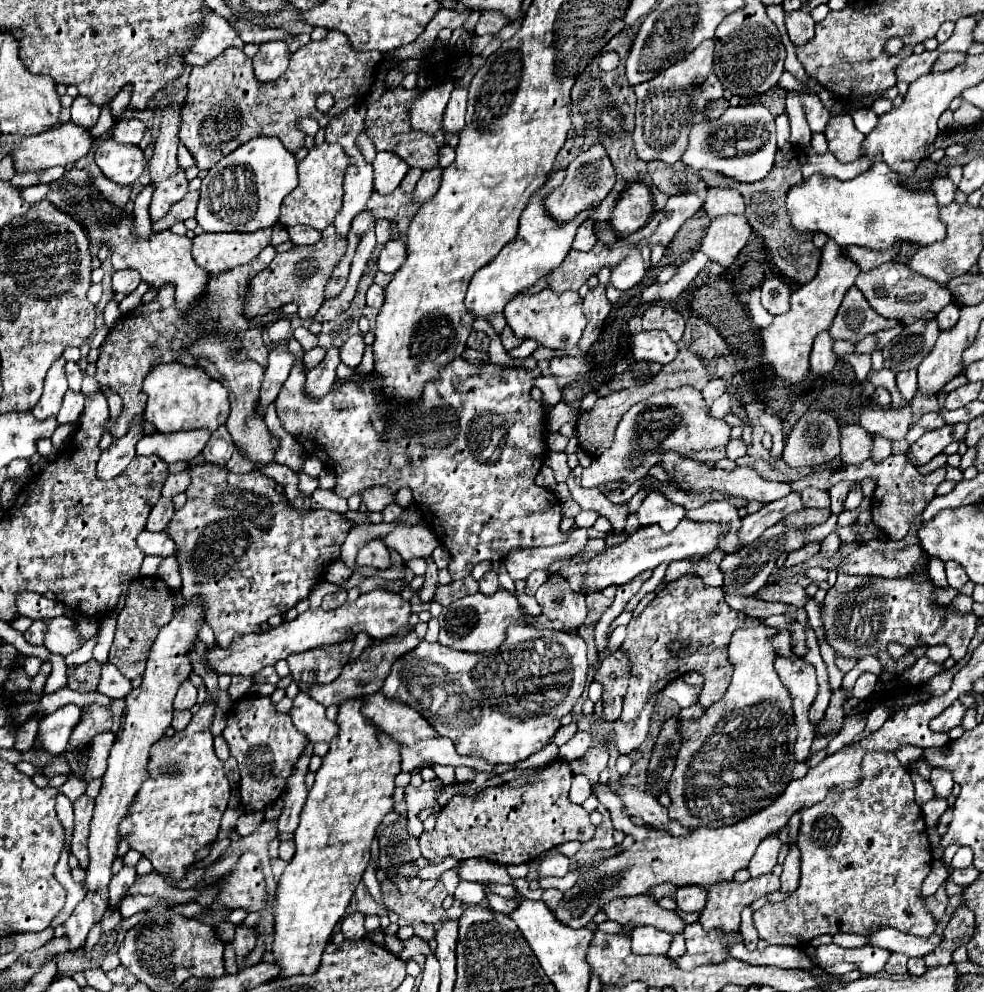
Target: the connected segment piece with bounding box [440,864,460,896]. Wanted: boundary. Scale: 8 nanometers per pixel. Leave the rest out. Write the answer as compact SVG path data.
M458 864L456 867L444 872L440 878L440 881L444 884L449 895L453 896L455 889L457 888L460 878L458 875Z

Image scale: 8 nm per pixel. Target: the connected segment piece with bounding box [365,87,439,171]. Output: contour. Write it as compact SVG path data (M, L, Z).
M403 87L399 89L389 89L383 93L381 99L373 101L367 105L367 117L365 117L365 127L367 127L367 135L369 139L375 143L377 151L389 151L399 155L409 167L419 167L419 169L433 169L433 165L439 165L439 147L433 141L433 137L429 137L427 133L413 133L413 129L409 129L409 115L407 115L407 105L409 99L423 93L421 89L413 89L407 91Z

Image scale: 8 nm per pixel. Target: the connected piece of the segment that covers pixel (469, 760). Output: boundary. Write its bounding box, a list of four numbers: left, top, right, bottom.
[401,737,515,775]

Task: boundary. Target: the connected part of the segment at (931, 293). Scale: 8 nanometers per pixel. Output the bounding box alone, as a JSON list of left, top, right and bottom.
[855,261,951,325]

